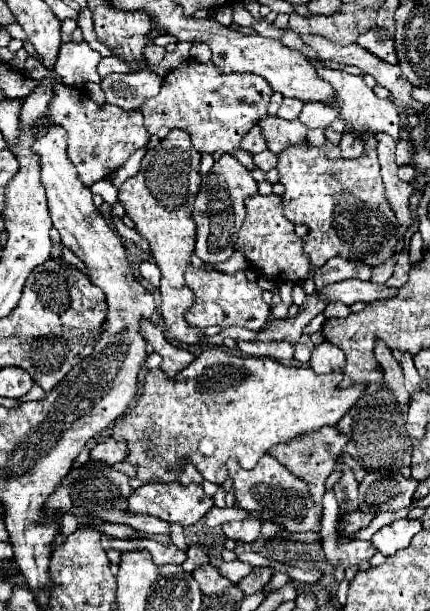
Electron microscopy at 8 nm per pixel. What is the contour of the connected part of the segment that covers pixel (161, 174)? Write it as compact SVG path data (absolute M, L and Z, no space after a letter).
M171 130L153 150L141 160L139 172L129 178L119 190L119 202L125 206L127 216L135 222L135 230L141 232L151 246L151 256L163 274L161 278L161 312L167 332L185 344L199 344L203 332L199 328L189 328L185 324L185 310L193 302L193 292L185 284L185 268L191 262L195 244L195 224L193 224L193 200L197 188L201 188L199 174L201 154L193 148L189 134L185 130Z

